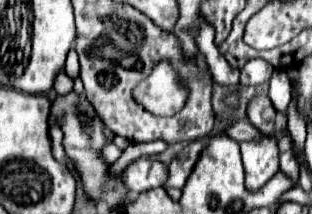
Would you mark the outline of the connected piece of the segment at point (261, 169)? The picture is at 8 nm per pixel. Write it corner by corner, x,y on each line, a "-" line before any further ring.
263,138
259,144
241,142
243,166
245,166
245,188
259,192
279,172
279,150
275,140

